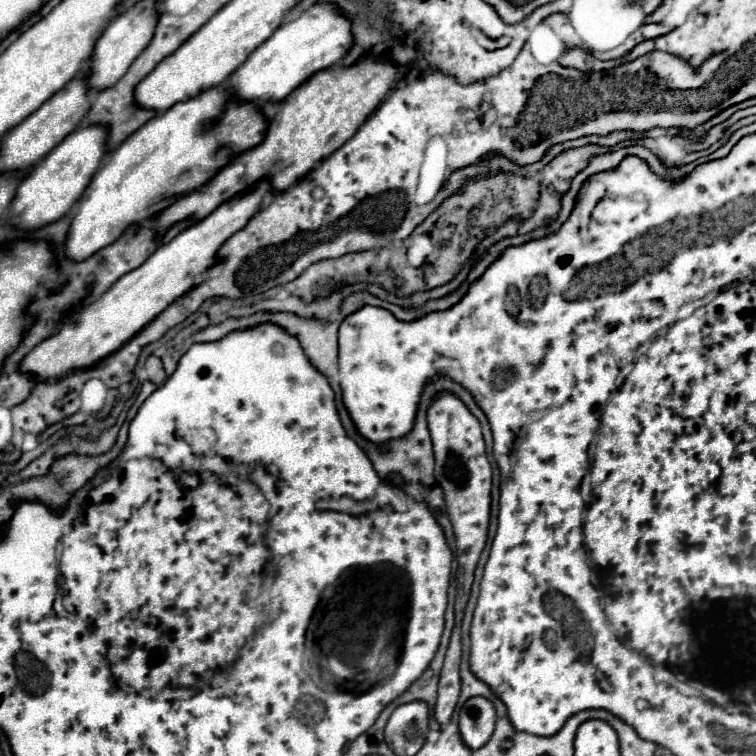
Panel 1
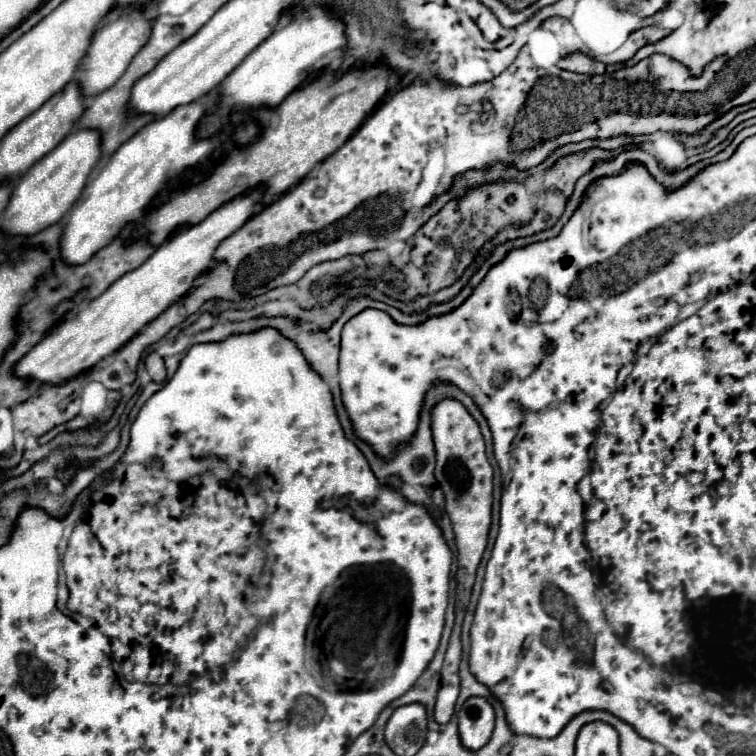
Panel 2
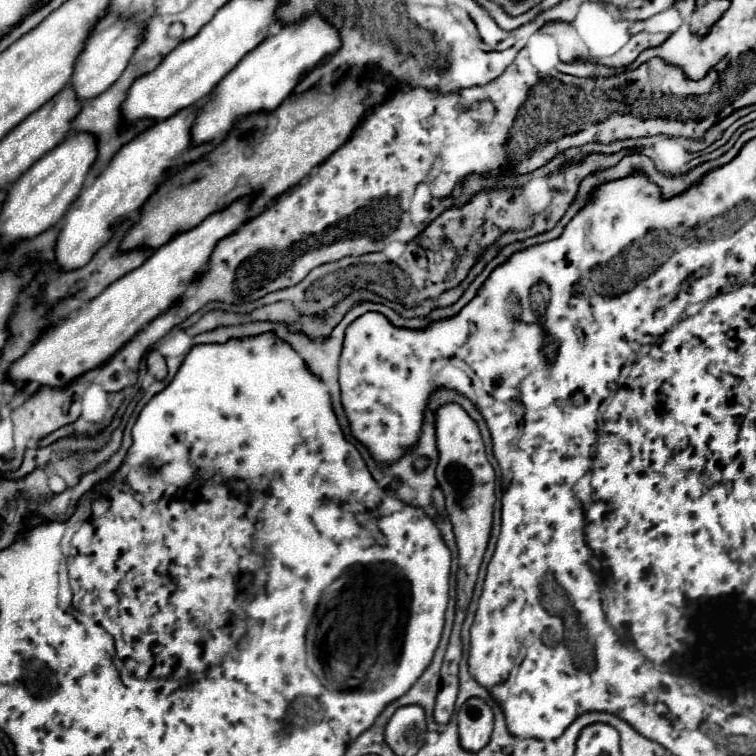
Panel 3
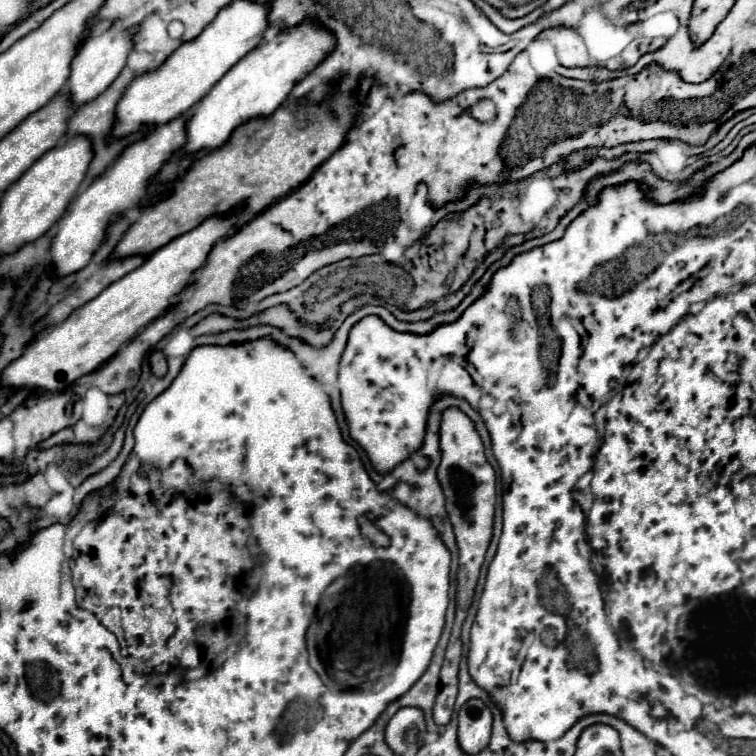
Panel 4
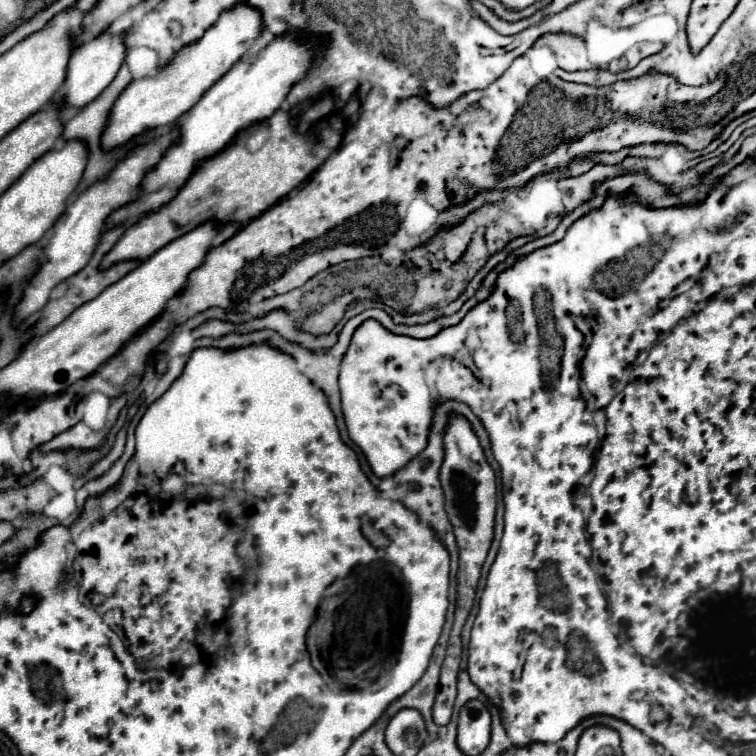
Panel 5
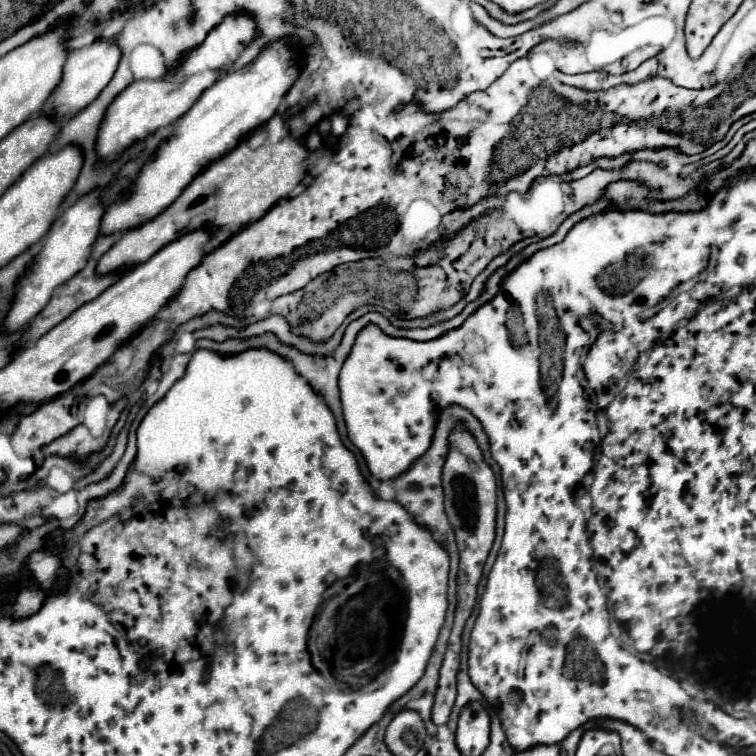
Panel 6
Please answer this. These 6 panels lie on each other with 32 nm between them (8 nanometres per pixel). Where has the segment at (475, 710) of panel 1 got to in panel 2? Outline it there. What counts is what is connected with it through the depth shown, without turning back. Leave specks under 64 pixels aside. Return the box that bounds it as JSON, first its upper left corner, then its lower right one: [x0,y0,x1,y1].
[458,698,494,750]

